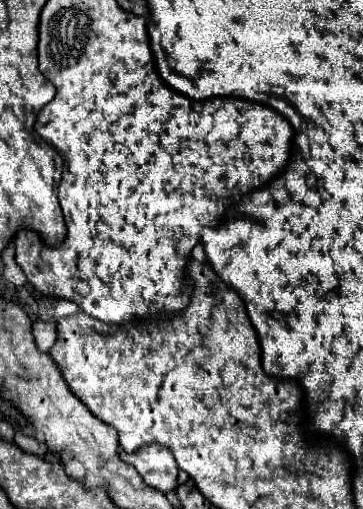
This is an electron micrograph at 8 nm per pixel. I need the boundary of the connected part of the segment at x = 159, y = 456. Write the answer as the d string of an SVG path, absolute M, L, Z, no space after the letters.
M160 443L144 445L140 447L140 451L122 455L122 459L132 463L142 475L142 479L150 483L150 487L160 489L162 493L168 493L178 487L178 465L172 453Z

